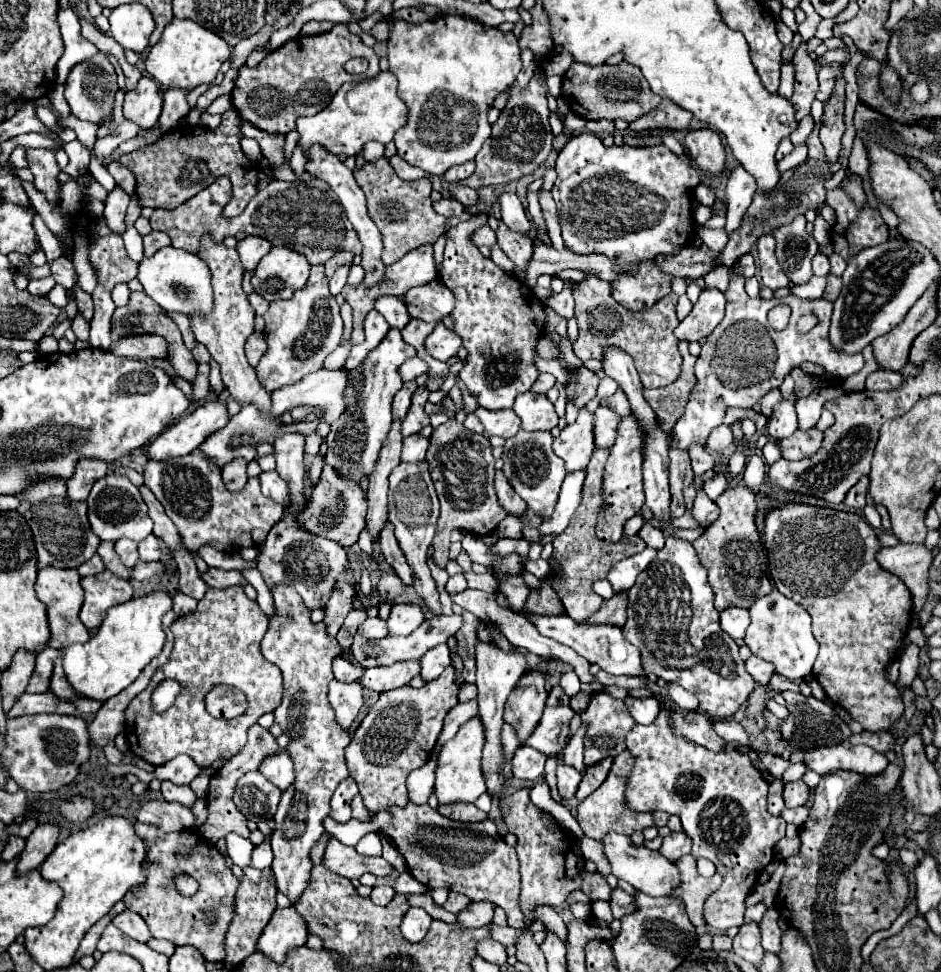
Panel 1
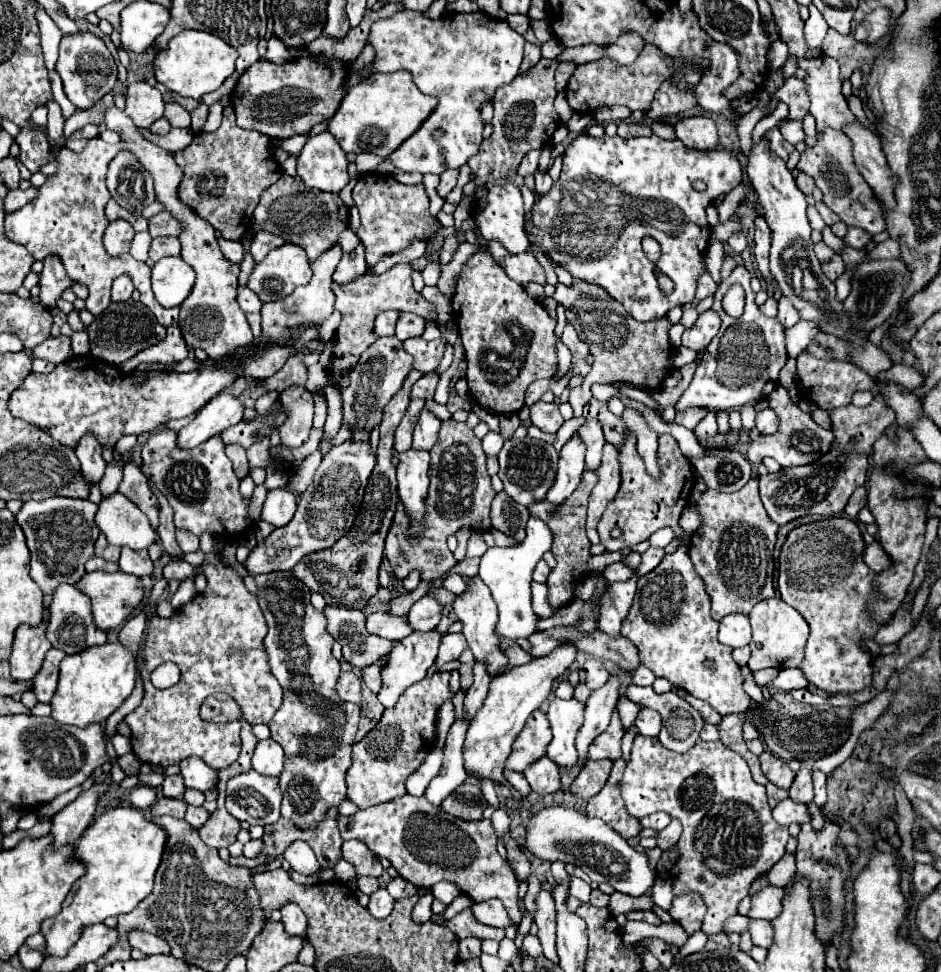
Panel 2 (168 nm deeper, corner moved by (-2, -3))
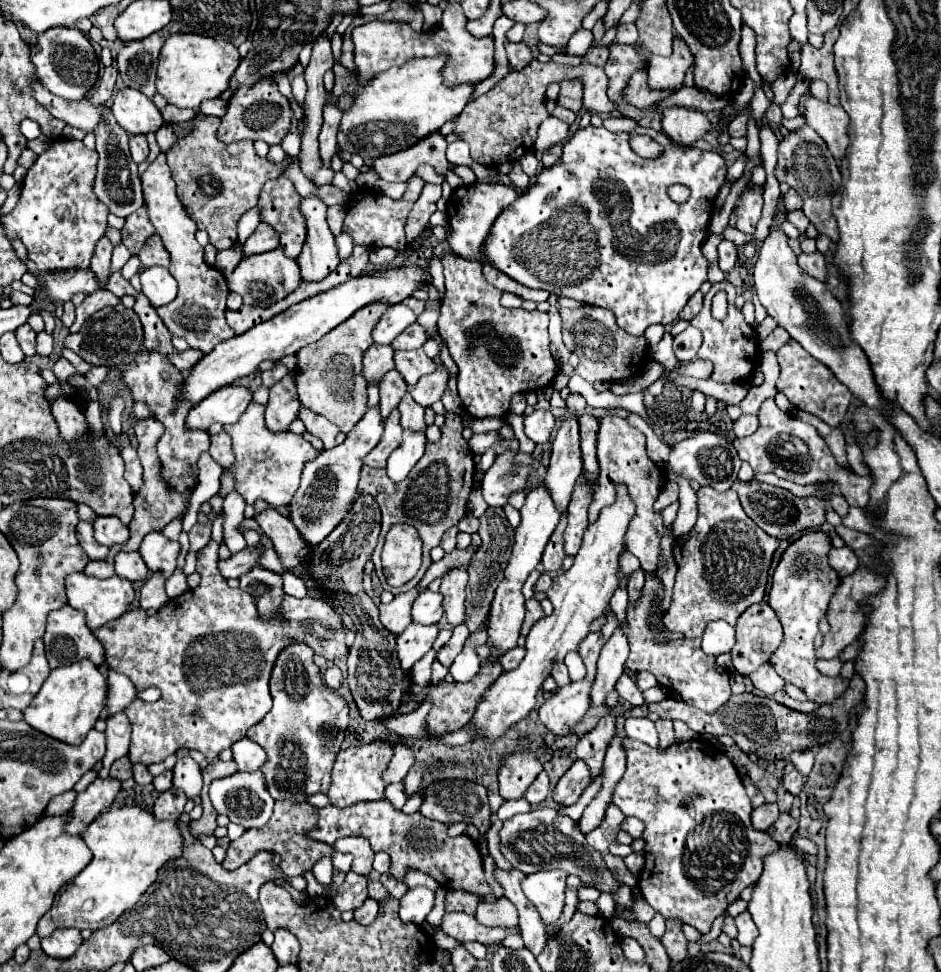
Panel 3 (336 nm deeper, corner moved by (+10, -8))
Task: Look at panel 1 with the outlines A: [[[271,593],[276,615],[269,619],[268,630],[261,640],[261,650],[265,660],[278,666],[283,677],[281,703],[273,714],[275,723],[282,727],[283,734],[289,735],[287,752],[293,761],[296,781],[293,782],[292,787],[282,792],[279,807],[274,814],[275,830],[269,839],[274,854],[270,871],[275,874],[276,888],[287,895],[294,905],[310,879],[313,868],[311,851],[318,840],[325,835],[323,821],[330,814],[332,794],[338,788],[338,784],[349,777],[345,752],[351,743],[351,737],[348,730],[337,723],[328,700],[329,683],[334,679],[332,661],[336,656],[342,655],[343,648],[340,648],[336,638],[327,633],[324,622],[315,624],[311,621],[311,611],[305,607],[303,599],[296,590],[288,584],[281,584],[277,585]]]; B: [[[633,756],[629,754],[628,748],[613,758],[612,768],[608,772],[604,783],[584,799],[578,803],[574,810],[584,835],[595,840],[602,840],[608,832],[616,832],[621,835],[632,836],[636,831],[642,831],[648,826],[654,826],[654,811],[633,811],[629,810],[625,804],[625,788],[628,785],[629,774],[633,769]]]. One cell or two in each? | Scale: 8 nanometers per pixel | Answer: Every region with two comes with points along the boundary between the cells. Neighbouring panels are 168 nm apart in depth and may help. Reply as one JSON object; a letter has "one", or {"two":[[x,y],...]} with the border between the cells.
{"A":"one","B":"one"}

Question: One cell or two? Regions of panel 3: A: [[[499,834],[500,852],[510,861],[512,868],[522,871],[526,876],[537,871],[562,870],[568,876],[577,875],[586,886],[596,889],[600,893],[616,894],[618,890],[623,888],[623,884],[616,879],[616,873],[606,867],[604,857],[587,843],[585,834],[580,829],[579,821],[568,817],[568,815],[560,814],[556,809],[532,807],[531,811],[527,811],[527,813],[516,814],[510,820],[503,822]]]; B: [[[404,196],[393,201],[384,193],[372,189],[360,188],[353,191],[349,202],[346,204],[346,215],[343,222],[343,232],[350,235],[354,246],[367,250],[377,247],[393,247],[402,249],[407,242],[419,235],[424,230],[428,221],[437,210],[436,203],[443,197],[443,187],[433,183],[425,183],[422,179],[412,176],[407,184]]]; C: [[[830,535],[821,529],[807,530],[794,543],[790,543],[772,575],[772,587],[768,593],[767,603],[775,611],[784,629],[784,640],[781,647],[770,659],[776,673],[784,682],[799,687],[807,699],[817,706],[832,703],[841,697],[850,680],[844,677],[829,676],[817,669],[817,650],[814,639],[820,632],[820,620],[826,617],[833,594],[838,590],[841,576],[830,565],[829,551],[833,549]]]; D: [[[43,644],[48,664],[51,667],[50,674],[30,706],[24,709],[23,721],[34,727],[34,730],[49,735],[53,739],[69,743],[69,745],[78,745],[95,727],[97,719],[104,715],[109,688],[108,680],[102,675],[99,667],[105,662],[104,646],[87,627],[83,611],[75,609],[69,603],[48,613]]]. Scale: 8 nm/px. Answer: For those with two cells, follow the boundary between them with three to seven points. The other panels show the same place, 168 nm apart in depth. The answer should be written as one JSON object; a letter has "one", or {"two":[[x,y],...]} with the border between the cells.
{"A":"one","B":{"two":[[425,183],[405,220],[404,230],[407,241]]},"C":"one","D":{"two":[[99,665],[86,658],[77,658],[51,669]]}}

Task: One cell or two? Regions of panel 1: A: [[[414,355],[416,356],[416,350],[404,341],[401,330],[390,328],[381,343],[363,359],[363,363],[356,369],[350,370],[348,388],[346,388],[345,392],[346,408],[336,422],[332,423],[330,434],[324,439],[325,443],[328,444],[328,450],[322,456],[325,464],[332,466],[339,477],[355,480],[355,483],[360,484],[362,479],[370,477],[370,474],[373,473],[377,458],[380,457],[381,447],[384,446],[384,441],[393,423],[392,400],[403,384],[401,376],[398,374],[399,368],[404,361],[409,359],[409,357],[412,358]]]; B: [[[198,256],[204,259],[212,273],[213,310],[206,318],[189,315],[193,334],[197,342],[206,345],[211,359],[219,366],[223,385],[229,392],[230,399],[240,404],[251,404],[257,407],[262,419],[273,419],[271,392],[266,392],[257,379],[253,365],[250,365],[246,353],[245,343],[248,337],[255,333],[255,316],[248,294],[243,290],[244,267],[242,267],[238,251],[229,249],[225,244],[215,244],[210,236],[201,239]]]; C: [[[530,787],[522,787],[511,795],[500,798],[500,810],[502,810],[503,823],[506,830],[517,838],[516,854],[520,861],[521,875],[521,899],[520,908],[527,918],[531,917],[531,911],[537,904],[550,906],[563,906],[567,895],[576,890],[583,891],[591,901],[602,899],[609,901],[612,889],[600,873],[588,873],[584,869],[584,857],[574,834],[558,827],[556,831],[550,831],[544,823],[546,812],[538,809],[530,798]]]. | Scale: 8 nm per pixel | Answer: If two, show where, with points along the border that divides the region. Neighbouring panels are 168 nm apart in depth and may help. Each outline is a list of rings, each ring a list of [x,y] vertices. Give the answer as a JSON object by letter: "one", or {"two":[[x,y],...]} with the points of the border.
{"A":"one","B":"one","C":"one"}

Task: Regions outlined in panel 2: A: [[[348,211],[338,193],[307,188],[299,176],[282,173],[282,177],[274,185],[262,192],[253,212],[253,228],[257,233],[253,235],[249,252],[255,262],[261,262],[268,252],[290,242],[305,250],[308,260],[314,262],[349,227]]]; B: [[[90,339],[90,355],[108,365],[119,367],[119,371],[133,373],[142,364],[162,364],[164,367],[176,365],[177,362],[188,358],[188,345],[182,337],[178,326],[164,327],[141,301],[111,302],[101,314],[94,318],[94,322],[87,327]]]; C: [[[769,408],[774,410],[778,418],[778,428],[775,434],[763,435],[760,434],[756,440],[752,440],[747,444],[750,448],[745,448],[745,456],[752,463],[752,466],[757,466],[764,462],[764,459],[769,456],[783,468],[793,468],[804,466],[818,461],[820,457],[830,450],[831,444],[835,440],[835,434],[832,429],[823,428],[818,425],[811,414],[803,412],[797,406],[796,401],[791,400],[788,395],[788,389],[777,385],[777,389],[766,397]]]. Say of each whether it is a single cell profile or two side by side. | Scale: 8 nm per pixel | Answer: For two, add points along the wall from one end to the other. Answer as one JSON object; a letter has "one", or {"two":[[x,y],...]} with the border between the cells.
{"A":{"two":[[257,231],[263,229],[276,233],[285,241]]},"B":{"two":[[166,327],[165,335],[161,340],[136,353],[118,366]]},"C":"one"}

